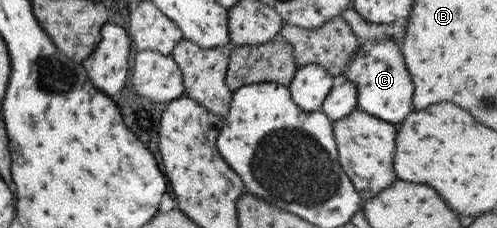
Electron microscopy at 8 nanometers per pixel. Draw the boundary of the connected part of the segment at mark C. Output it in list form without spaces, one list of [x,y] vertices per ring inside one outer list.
[[[392,37],[373,43],[358,43],[342,78],[356,87],[356,108],[378,120],[394,124],[412,112],[412,82],[400,55],[399,44]]]

